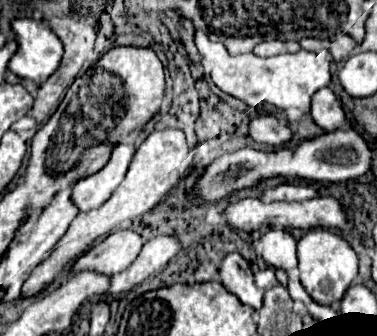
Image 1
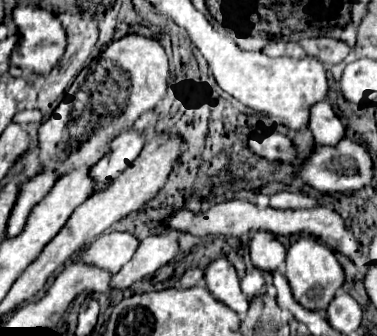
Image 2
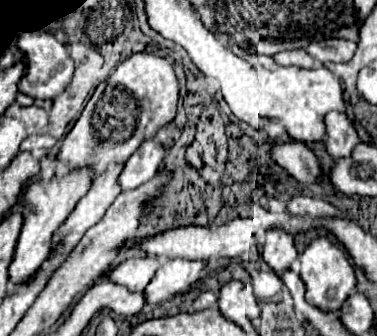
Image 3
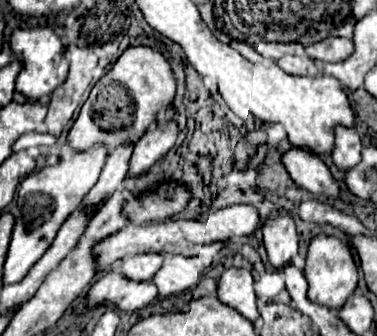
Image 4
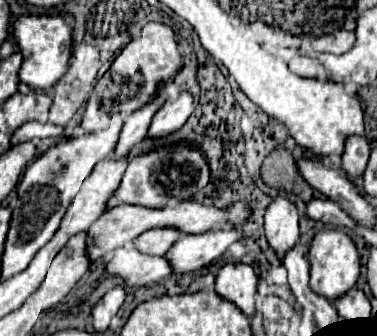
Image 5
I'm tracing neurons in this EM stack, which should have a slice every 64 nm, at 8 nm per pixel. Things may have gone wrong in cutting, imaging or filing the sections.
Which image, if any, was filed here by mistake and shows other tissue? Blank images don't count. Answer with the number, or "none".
none

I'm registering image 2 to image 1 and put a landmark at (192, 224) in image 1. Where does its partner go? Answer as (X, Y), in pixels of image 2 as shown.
(182, 228)

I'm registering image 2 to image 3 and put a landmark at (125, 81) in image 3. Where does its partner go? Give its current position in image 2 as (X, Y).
(115, 57)

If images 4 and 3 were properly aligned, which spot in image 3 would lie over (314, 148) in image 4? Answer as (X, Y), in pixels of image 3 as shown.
(312, 145)

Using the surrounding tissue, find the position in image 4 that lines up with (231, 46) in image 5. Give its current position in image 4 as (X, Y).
(220, 63)

